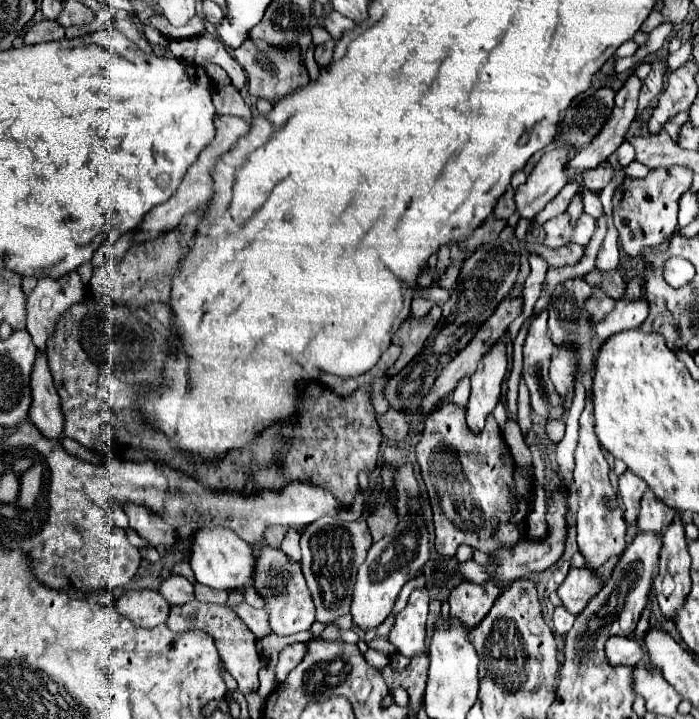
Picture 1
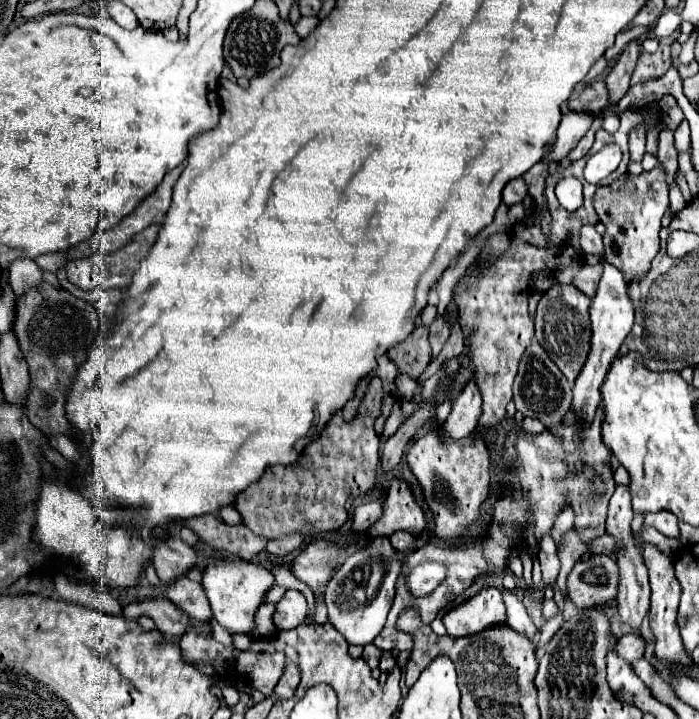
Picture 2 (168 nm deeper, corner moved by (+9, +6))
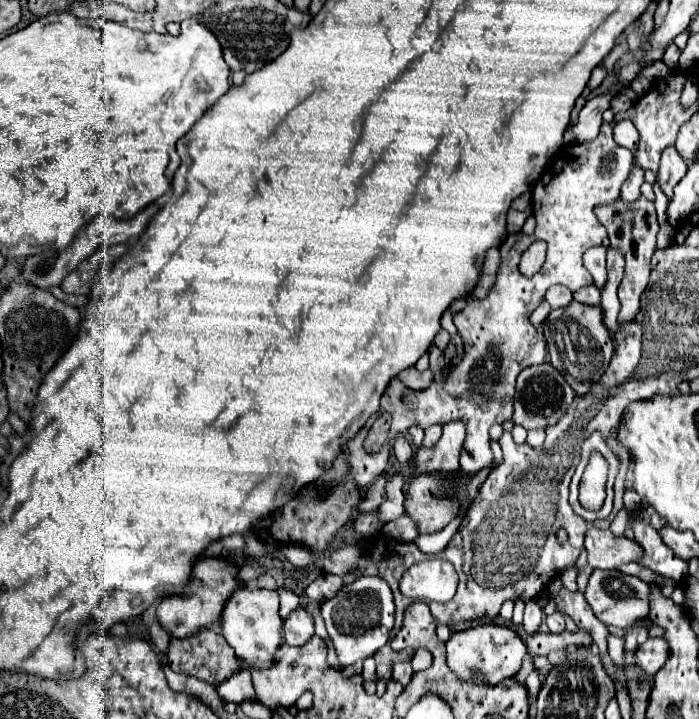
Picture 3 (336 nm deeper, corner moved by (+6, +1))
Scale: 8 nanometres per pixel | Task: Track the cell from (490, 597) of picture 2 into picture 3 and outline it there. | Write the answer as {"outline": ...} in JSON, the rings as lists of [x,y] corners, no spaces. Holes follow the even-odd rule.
{"outline":[[[484,624],[470,628],[466,632],[454,632],[446,642],[446,648],[448,648],[448,668],[456,674],[458,680],[462,682],[480,680],[492,686],[496,686],[506,678],[514,678],[522,666],[522,660],[528,654],[522,638],[512,628],[496,624]]]}

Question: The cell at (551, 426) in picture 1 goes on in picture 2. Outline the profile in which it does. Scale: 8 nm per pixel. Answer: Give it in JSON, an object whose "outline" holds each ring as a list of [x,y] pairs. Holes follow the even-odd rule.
{"outline":[[[523,417],[521,427],[523,427],[523,431],[527,431],[527,433],[531,433],[531,435],[539,435],[539,433],[545,431],[545,425],[543,425],[541,421],[533,419],[533,417]]]}

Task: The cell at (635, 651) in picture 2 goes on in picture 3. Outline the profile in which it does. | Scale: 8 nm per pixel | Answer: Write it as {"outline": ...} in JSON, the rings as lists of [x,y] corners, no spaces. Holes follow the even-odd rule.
{"outline":[[[650,638],[640,646],[640,652],[636,652],[636,662],[640,662],[642,670],[650,676],[654,676],[668,660],[670,648],[664,638]]]}

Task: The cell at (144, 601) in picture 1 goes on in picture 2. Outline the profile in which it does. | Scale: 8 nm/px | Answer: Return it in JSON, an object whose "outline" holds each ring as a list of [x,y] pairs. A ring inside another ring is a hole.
{"outline":[[[145,599],[141,603],[129,603],[121,613],[129,621],[137,621],[143,615],[151,617],[155,627],[165,631],[171,641],[179,641],[179,637],[185,633],[185,625],[189,625],[189,617],[167,599]]]}

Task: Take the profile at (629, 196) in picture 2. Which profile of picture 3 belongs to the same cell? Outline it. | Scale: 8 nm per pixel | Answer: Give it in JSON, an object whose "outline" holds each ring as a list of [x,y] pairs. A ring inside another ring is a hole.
{"outline":[[[640,196],[636,202],[632,202],[632,206],[624,206],[624,202],[616,200],[608,206],[596,208],[596,214],[608,230],[610,246],[620,246],[620,250],[624,250],[624,256],[626,256],[626,274],[618,288],[618,298],[622,304],[618,322],[626,324],[626,322],[632,322],[636,318],[636,314],[640,312],[640,298],[648,286],[650,258],[656,250],[656,234],[658,234],[658,218],[656,218],[656,210],[654,210],[654,202]]]}

